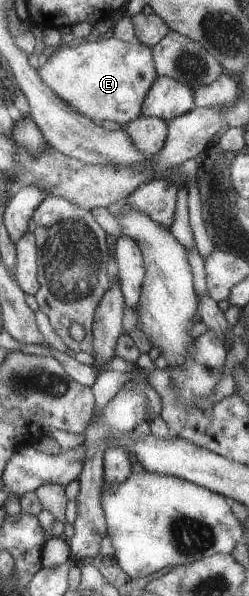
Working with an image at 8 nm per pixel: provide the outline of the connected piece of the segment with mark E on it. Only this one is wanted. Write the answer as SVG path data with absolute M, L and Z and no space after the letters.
M102 36L93 43L86 42L78 44L78 46L40 46L40 48L40 52L44 54L46 60L37 70L37 75L43 84L53 90L55 95L74 111L98 124L104 120L128 124L140 117L144 98L156 77L159 76L151 48L136 40L126 42L112 36Z

